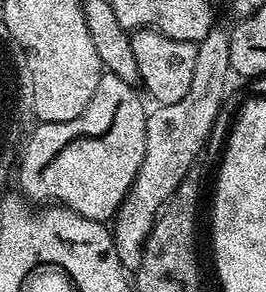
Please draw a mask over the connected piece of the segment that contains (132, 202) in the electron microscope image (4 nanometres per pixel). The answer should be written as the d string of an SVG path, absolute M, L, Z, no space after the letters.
M213 27L209 35L197 43L196 62L193 65L193 81L189 92L177 103L158 104L147 115L145 127L145 155L113 219L111 230L117 257L123 268L135 271L142 260L145 241L162 206L176 191L178 185L190 174L190 167L202 154L209 131L223 109L223 93L230 76L230 36L225 28Z

